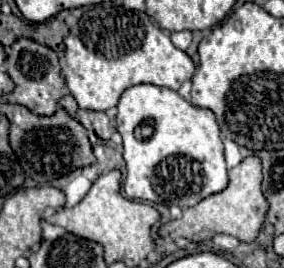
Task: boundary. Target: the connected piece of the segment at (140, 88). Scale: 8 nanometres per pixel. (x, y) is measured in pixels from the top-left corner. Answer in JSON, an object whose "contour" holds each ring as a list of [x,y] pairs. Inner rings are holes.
{"contour":[[[137,84],[123,92],[117,104],[117,130],[123,136],[127,164],[125,192],[129,198],[177,204],[183,210],[227,188],[227,166],[215,114],[191,106],[175,90]]]}

